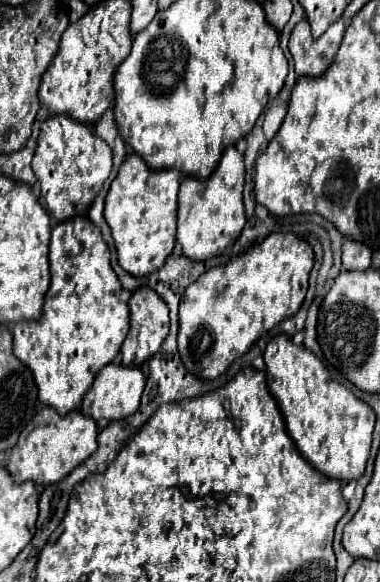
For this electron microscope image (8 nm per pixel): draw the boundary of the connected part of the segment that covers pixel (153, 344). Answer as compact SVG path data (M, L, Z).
M138 288L132 298L128 300L130 306L130 332L122 344L122 364L126 366L142 366L158 348L162 346L164 338L168 336L168 306L166 302L150 288Z

